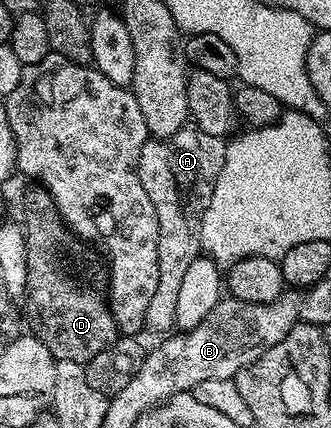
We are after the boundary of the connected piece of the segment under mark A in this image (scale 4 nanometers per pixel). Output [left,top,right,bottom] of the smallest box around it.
[138,127,225,335]

